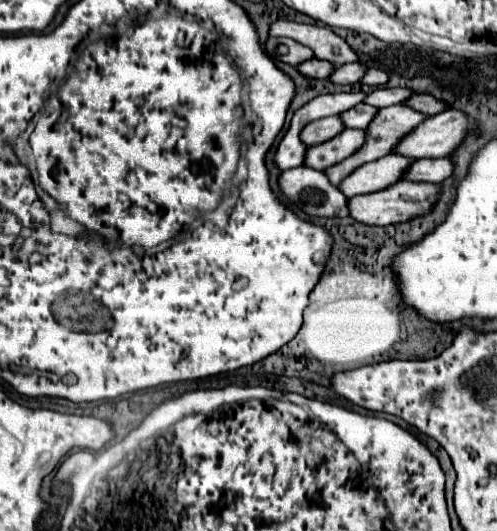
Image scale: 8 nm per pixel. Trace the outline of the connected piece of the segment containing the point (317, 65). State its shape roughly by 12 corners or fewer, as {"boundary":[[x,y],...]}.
{"boundary":[[311,58],[297,64],[307,78],[327,78],[333,64]]}

